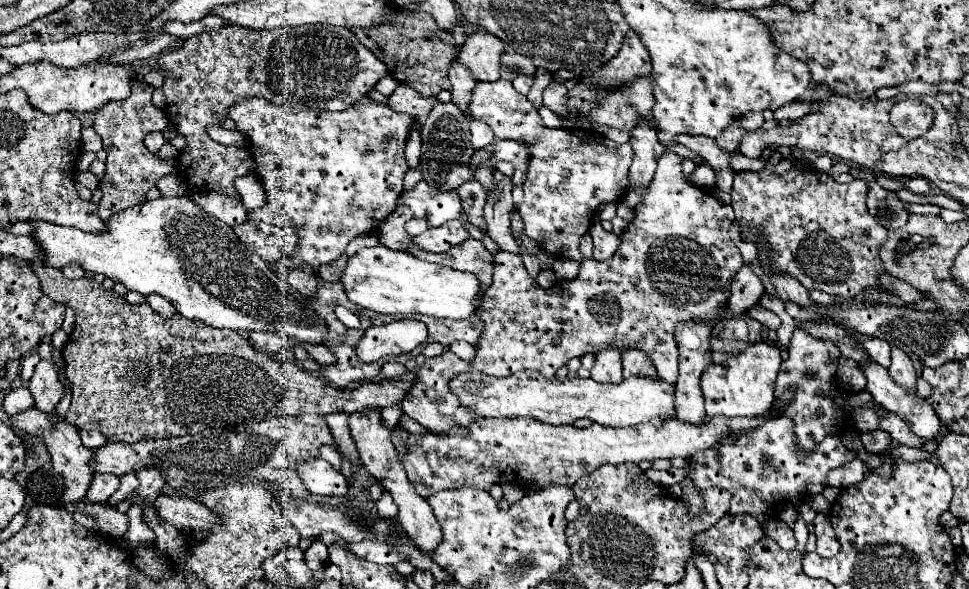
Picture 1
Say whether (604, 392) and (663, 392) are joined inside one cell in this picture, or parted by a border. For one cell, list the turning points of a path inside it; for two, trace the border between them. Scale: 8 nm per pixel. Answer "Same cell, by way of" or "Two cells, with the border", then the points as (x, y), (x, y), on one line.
Same cell, by way of (634, 401)

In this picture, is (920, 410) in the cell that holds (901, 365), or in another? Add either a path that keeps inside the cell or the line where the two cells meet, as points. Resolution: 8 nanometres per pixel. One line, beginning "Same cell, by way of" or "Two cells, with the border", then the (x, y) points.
Two cells, with the border (888, 369), (888, 373), (892, 376), (892, 379), (895, 379), (897, 384), (900, 384), (900, 387), (906, 389), (907, 392), (917, 394)

